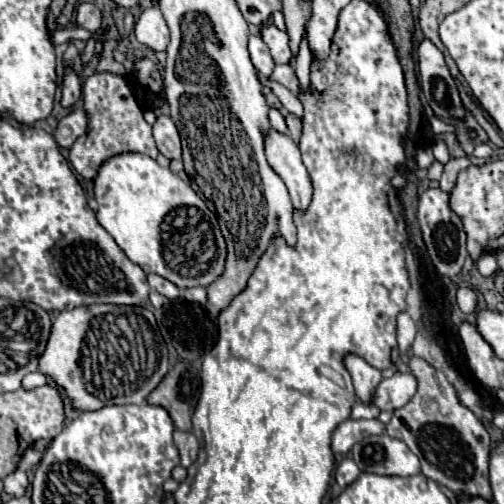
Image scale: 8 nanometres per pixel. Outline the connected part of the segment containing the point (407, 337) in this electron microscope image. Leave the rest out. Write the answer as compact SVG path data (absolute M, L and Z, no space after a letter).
M408 312L400 314L400 318L398 318L398 348L400 348L400 354L408 354L410 346L414 342L414 336L416 336L414 320L410 318Z

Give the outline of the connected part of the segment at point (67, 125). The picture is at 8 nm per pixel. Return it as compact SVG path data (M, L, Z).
M76 108L72 110L68 116L64 116L54 132L54 138L58 142L58 146L62 148L70 148L74 144L74 140L86 132L88 126L88 114L84 108Z

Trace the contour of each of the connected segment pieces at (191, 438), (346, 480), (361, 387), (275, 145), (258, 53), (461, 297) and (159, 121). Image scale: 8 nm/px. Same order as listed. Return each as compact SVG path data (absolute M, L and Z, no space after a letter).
M174 430L174 444L178 446L178 450L180 450L180 458L182 458L182 466L184 468L188 468L194 460L196 460L196 456L198 456L198 440L196 440L196 436L192 434L192 432L182 432L182 430Z
M344 458L338 468L336 468L336 482L346 488L348 484L352 484L356 478L360 476L360 468L354 464L352 458Z
M350 354L348 358L344 358L344 362L346 362L348 372L352 376L352 382L354 382L358 400L362 404L372 404L376 386L382 380L382 372L376 370L376 368L372 368L372 366L368 366L362 358L356 358L354 354Z
M274 128L264 130L264 150L272 170L284 180L294 208L304 210L312 198L312 182L304 170L296 142Z
M250 36L248 40L248 50L250 50L250 60L254 64L254 68L262 74L262 76L270 76L274 70L274 60L270 56L268 46L262 42L260 36Z
M468 286L458 288L458 306L462 312L476 312L478 302L476 302L476 292Z
M160 114L152 126L152 132L154 132L154 140L156 140L160 154L164 154L166 158L176 158L176 160L182 158L180 136L178 136L178 130L176 130L174 122L170 120L170 116Z

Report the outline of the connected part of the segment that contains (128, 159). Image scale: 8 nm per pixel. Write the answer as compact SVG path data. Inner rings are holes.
M118 154L100 168L94 180L94 196L98 202L98 222L122 248L122 252L138 264L146 274L154 272L178 288L210 286L224 274L226 242L218 226L218 218L208 210L204 200L170 168L162 168L146 154ZM192 206L200 212L194 232L184 232L184 240L164 240L162 222L176 208Z

